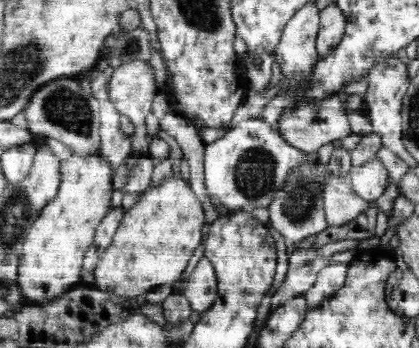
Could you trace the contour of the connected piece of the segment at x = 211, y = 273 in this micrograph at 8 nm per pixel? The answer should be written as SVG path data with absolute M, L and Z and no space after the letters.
M205 255L200 258L182 293L188 298L192 309L200 313L214 303L218 293L218 276L211 259Z

